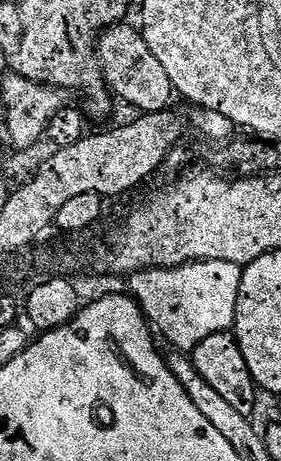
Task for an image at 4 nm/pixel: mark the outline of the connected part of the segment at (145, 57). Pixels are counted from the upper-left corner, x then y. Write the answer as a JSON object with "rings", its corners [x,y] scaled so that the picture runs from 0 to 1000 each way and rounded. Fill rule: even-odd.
{"rings":[[[452,48],[409,52],[377,61],[352,82],[345,111],[367,180],[420,215],[427,208],[445,223],[470,226],[484,245],[598,241],[612,232],[616,210],[601,161],[587,161],[587,143],[559,134],[544,108],[530,108],[530,91],[516,91],[505,67],[491,59],[463,61],[459,54]]]}

